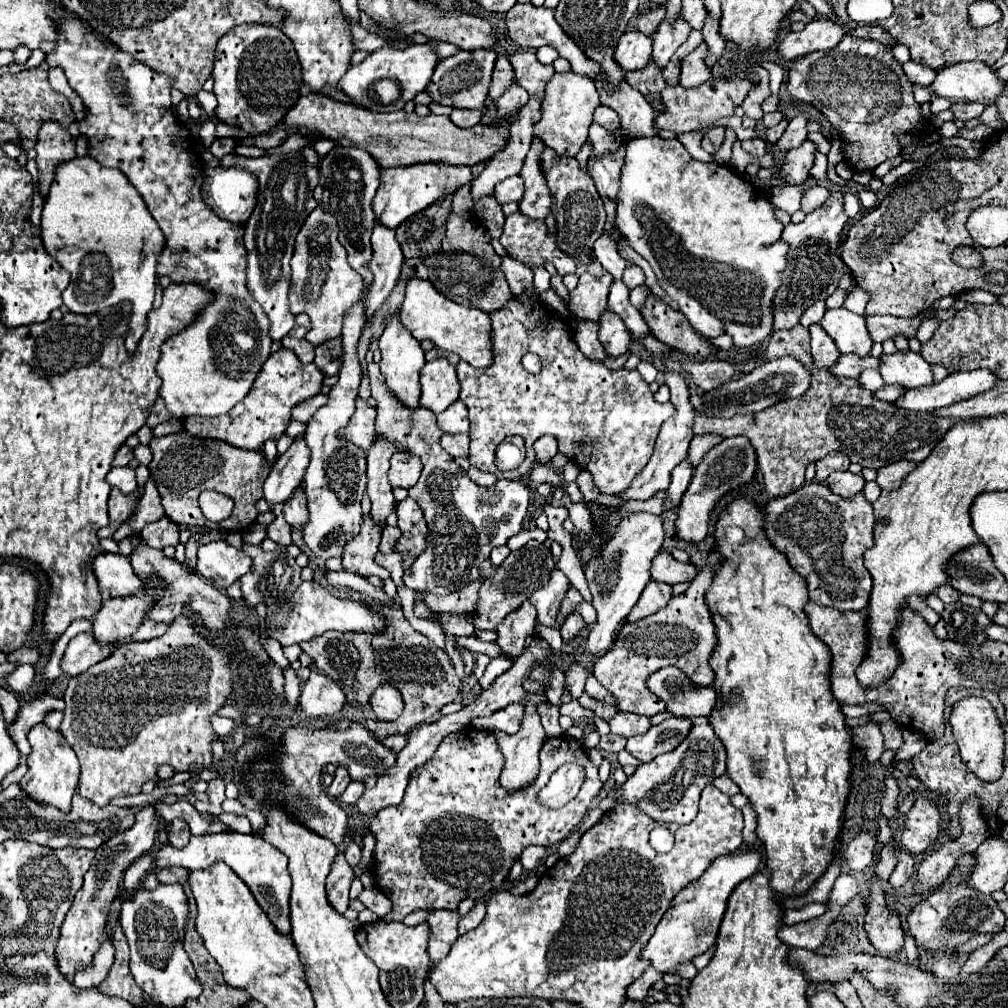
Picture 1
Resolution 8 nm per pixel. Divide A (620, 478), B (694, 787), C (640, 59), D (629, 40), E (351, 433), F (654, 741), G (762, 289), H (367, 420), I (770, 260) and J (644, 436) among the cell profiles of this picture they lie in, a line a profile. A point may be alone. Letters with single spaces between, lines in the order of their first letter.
A J
B
C D
E H
F
G I

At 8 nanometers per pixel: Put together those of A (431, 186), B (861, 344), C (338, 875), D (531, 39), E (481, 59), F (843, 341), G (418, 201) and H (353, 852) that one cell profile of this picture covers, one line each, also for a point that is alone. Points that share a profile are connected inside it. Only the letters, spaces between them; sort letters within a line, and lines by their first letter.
A G
B F
C
D
E
H

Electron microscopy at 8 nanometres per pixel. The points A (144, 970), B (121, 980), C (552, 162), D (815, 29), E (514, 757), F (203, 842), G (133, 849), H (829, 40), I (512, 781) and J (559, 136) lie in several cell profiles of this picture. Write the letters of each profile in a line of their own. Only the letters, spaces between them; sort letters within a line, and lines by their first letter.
A
B
C
D H
E I
F
G
J

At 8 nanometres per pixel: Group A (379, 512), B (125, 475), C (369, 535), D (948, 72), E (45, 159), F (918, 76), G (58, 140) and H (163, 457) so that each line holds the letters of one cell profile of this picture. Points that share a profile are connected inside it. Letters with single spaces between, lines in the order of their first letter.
A
B
C
D
E G
F
H

